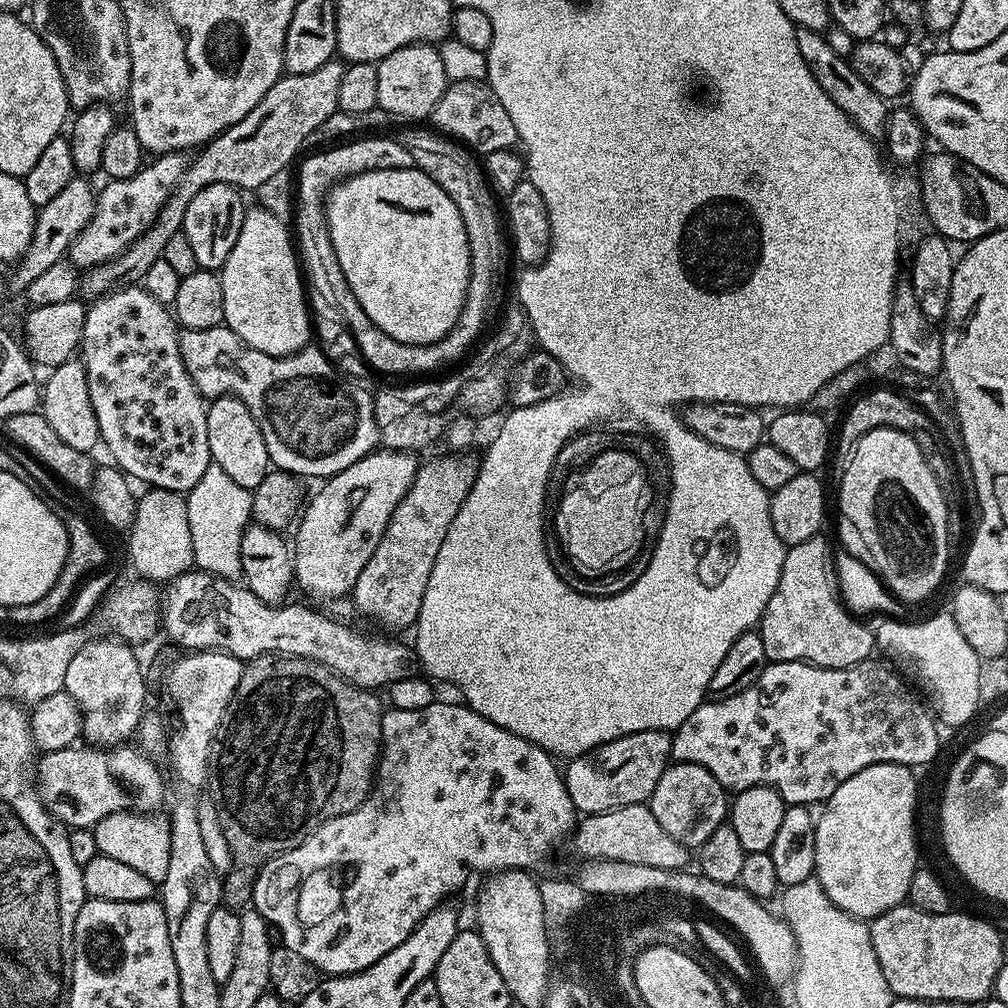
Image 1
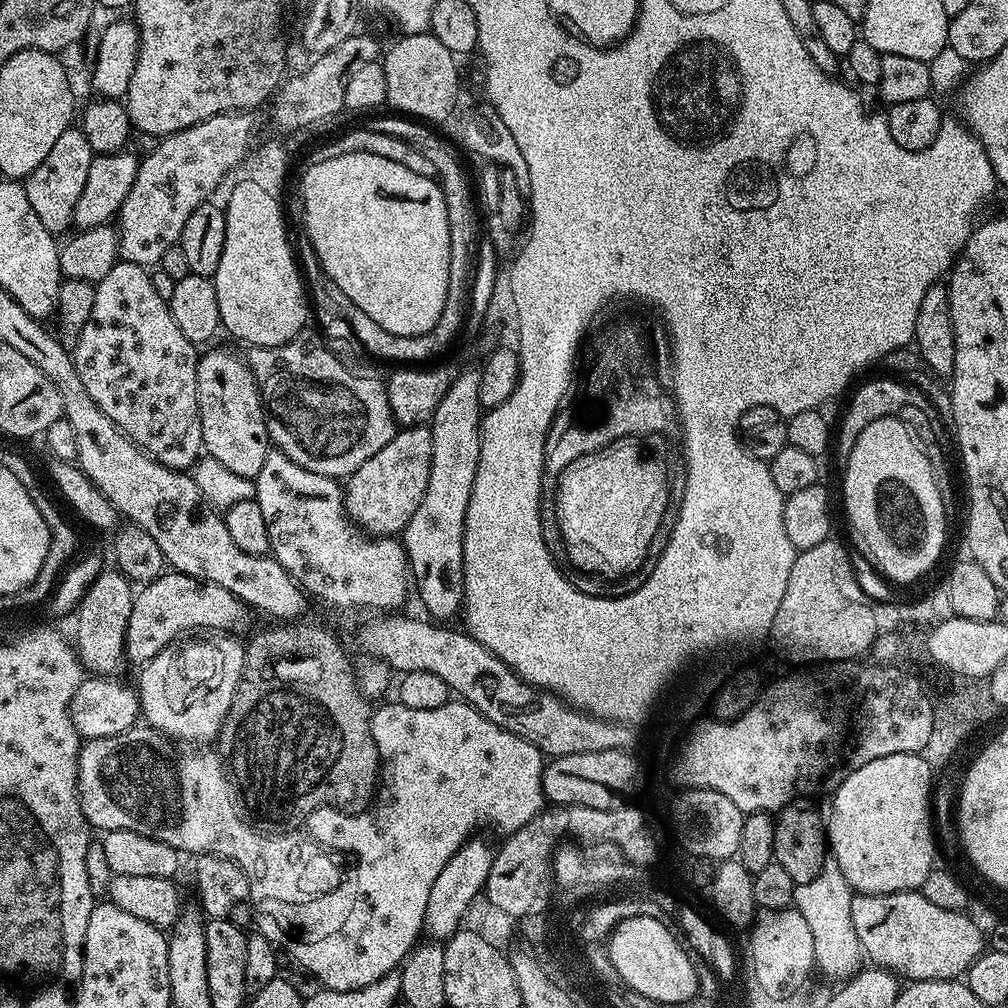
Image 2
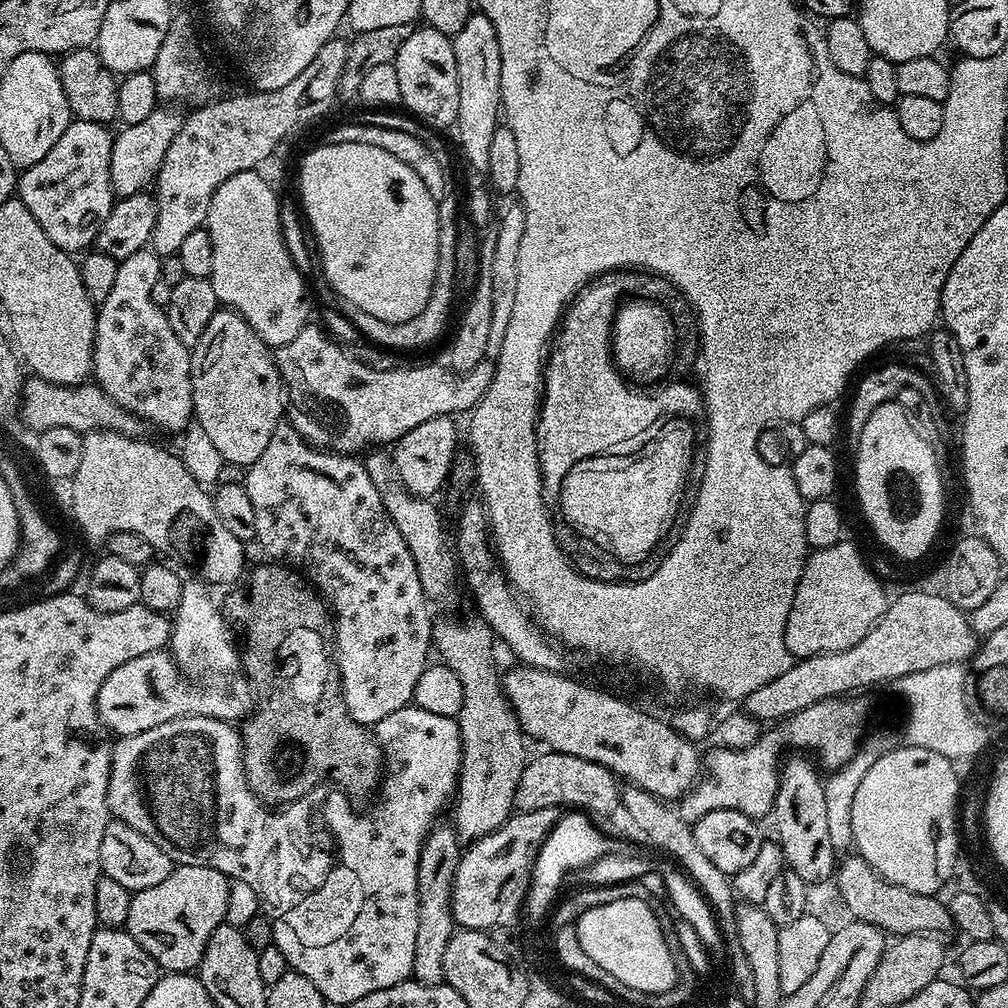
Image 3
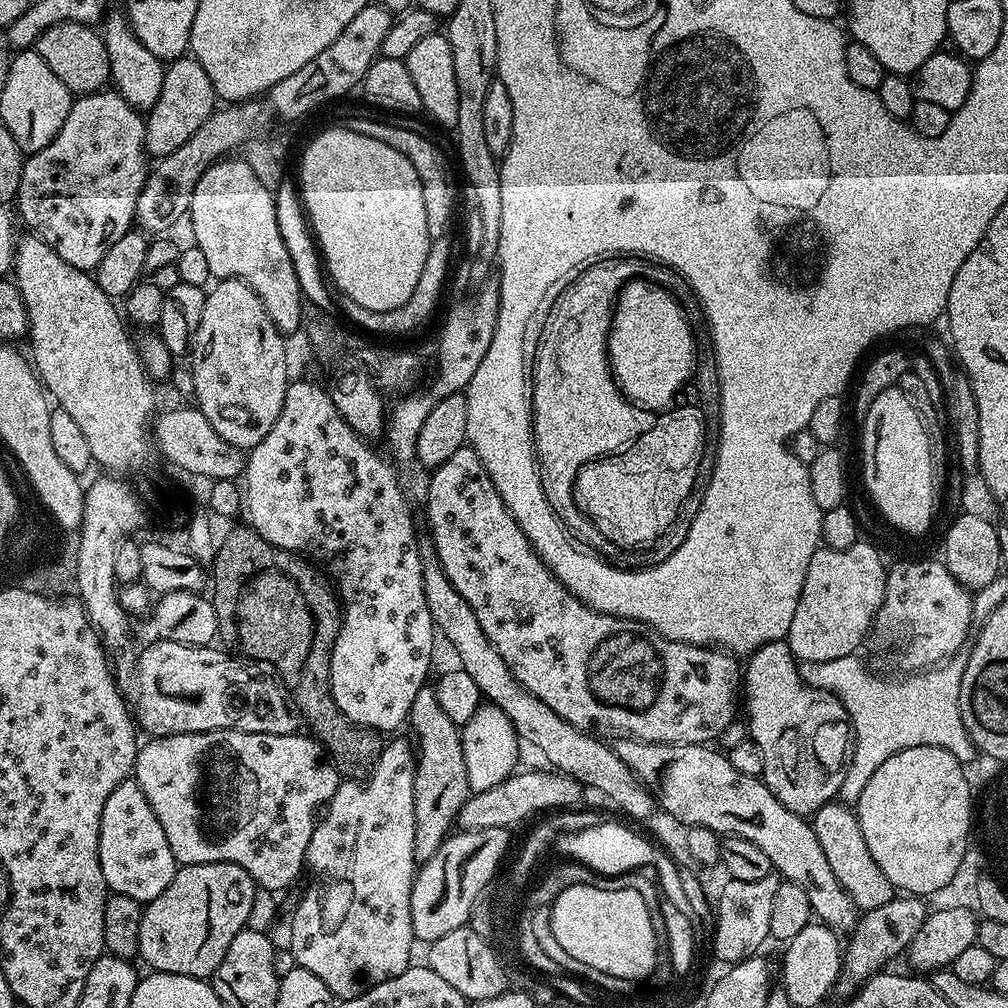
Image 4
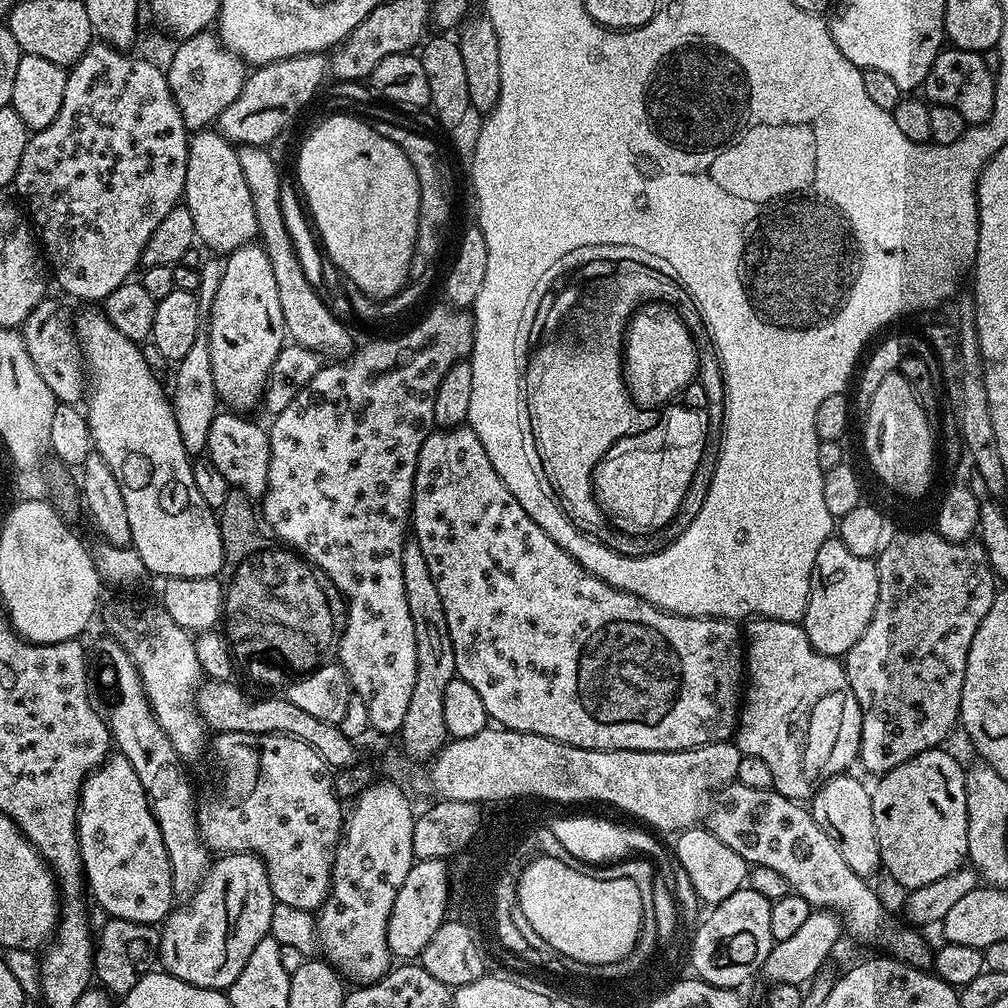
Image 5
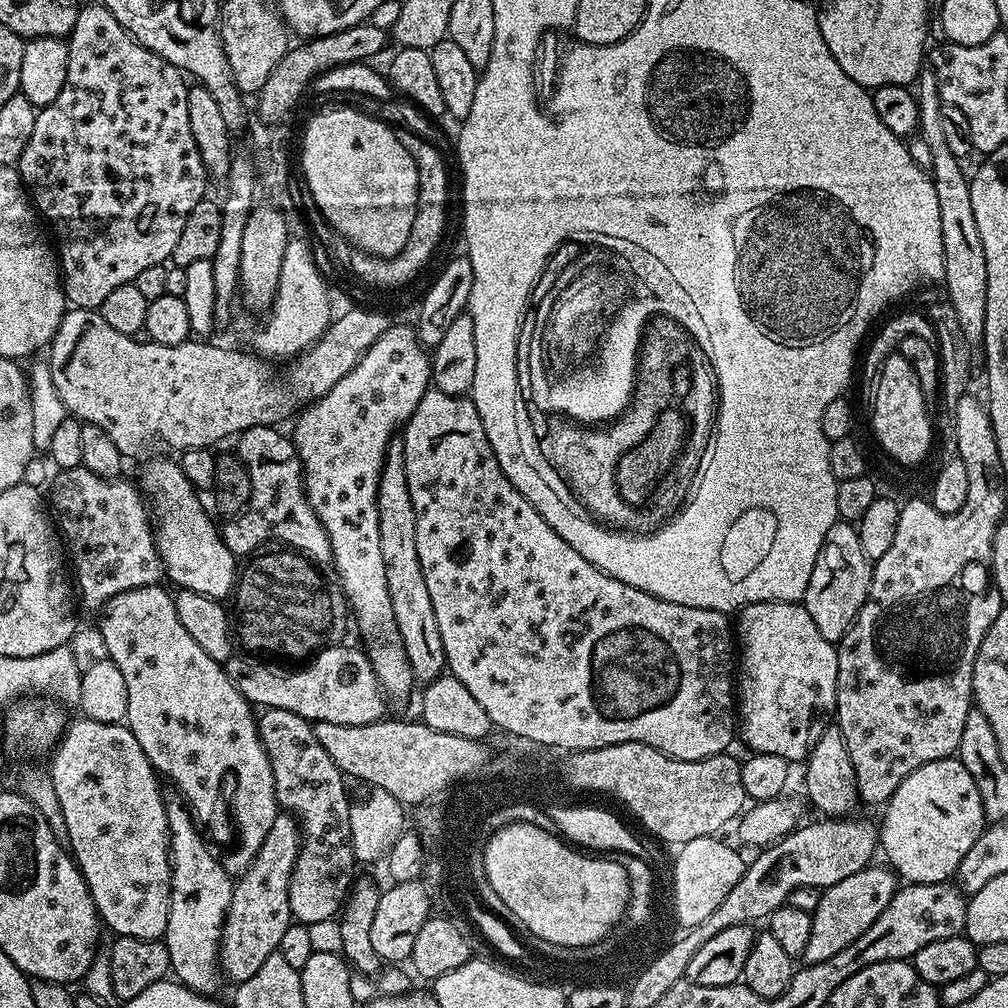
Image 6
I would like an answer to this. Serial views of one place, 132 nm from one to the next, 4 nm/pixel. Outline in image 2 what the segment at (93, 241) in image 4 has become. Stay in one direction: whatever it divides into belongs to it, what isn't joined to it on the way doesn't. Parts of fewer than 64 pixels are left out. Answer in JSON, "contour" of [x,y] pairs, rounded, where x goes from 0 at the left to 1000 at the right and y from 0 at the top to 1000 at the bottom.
{"contour":[[[78,126],[66,127],[54,141],[54,146],[46,157],[23,180],[26,196],[30,196],[30,204],[34,204],[34,212],[38,212],[38,220],[46,224],[53,232],[66,231],[71,222],[73,204],[77,204],[77,196],[81,196],[81,188],[85,185],[85,173],[89,173],[89,161],[92,157],[89,141],[85,141],[82,130]]]}

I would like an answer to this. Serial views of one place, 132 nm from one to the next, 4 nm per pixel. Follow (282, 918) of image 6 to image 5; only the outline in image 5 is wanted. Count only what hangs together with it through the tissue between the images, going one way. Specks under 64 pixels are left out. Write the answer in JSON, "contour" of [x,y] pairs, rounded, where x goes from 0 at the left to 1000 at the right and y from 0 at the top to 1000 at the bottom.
{"contour":[[[228,845],[219,848],[217,851],[209,854],[206,866],[202,868],[193,885],[186,890],[185,895],[180,899],[172,900],[167,906],[167,910],[161,914],[159,921],[159,947],[158,955],[161,957],[162,963],[167,964],[173,970],[177,970],[181,974],[185,974],[193,980],[212,980],[215,982],[224,982],[232,974],[232,970],[236,970],[236,966],[240,964],[240,958],[244,958],[244,950],[248,950],[249,943],[252,938],[256,938],[256,935],[260,935],[260,931],[267,928],[269,923],[269,908],[272,907],[274,892],[268,883],[268,871],[264,867],[264,859],[258,853],[258,850],[252,845]]]}

